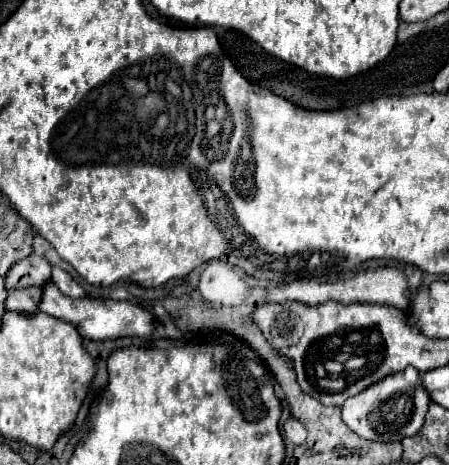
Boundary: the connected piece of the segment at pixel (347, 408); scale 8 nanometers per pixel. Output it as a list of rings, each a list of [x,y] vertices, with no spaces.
[[[407,368],[403,374],[393,374],[375,386],[369,386],[355,398],[347,398],[341,406],[343,422],[361,438],[369,442],[401,442],[415,436],[429,410],[429,394],[423,390],[421,374],[415,368]]]

